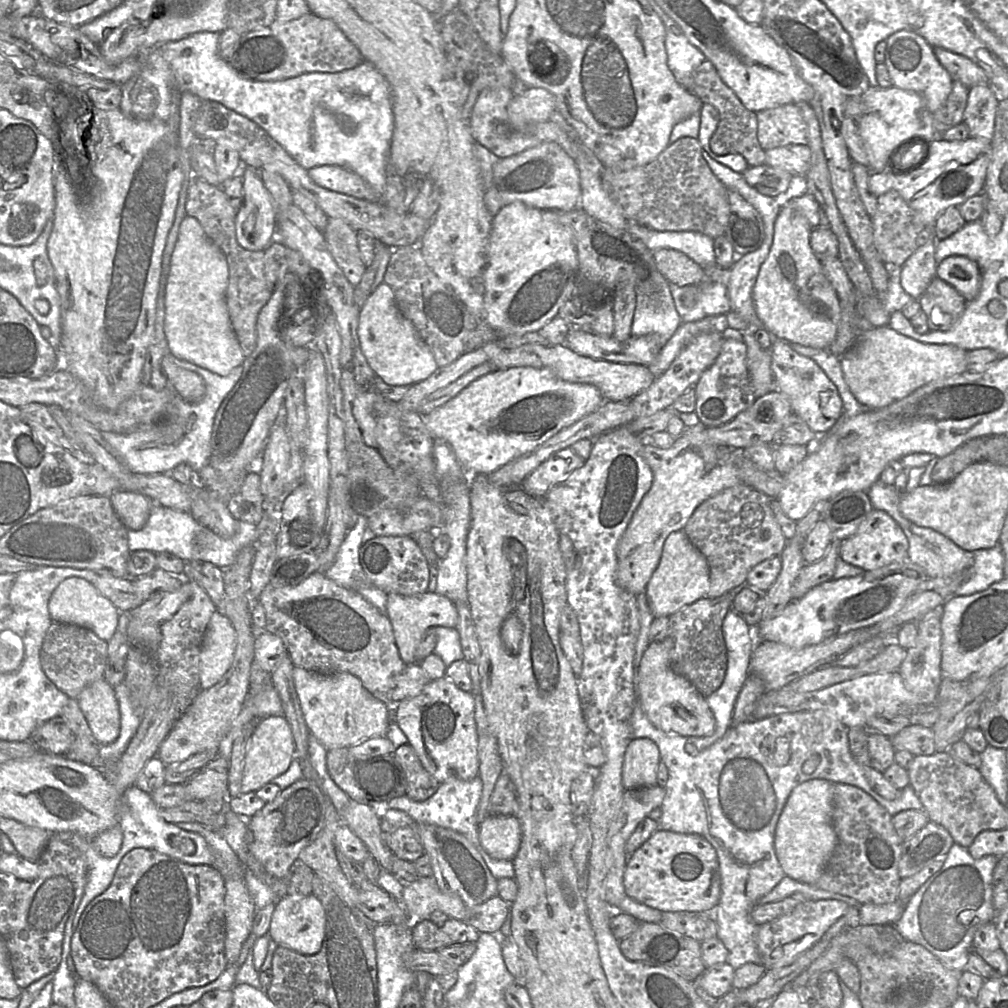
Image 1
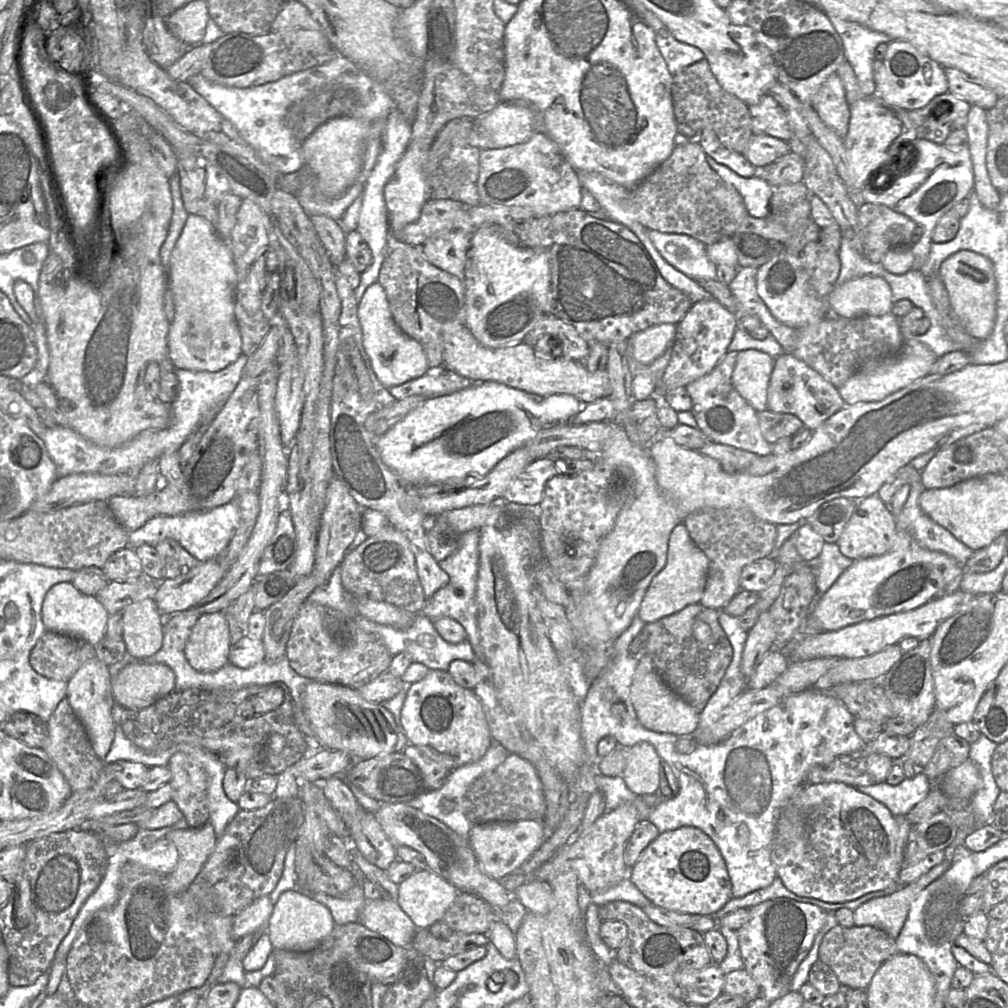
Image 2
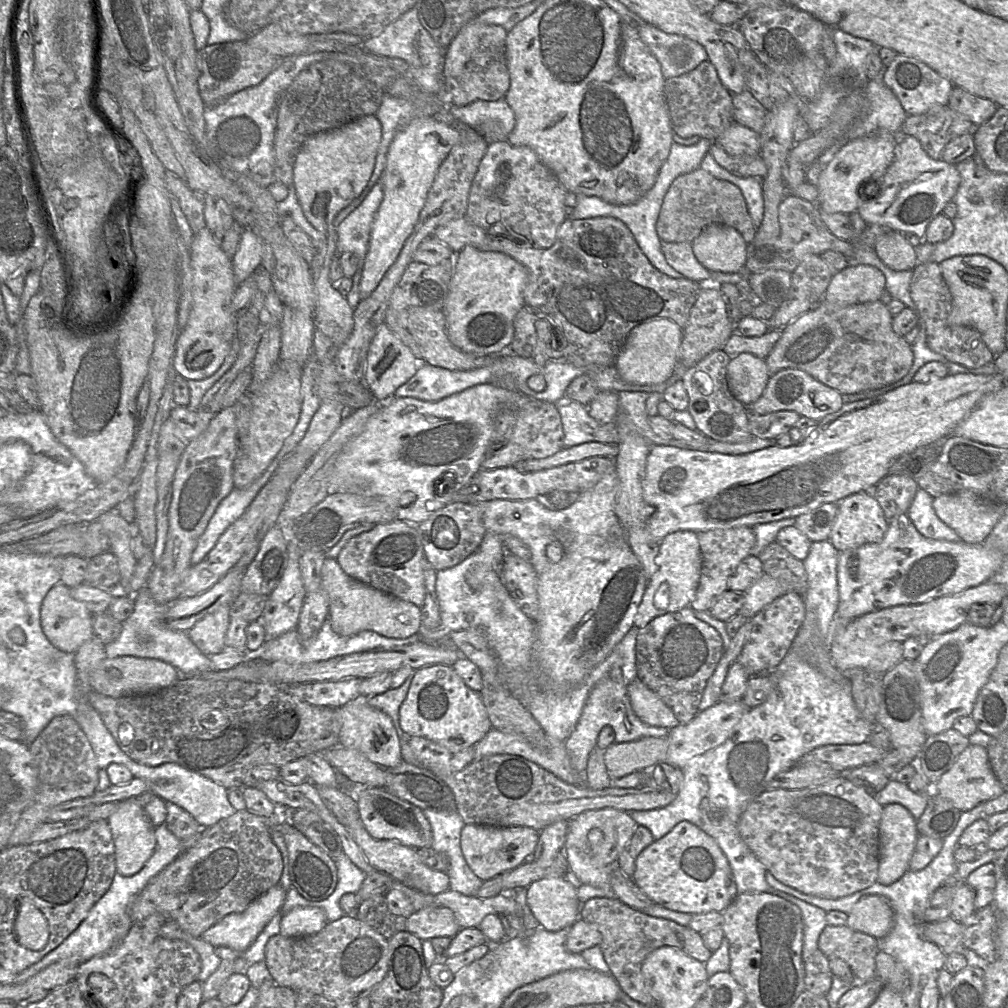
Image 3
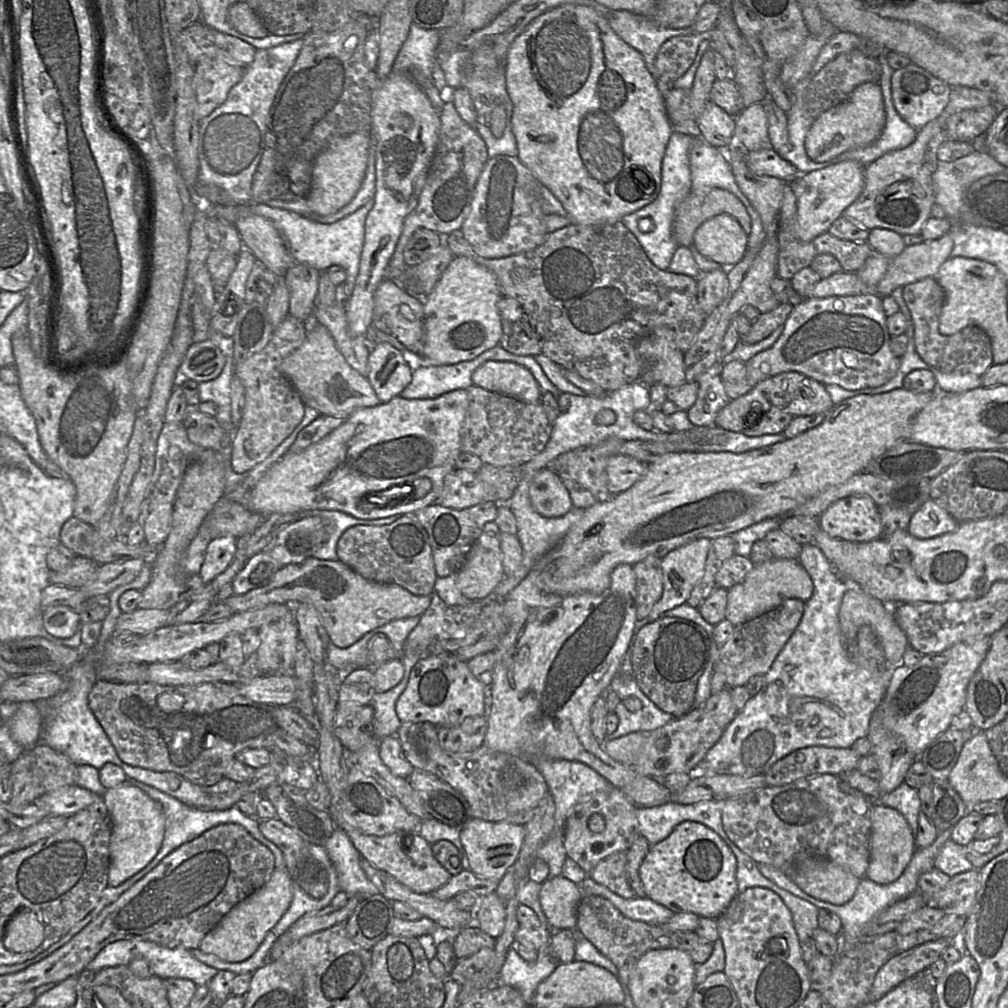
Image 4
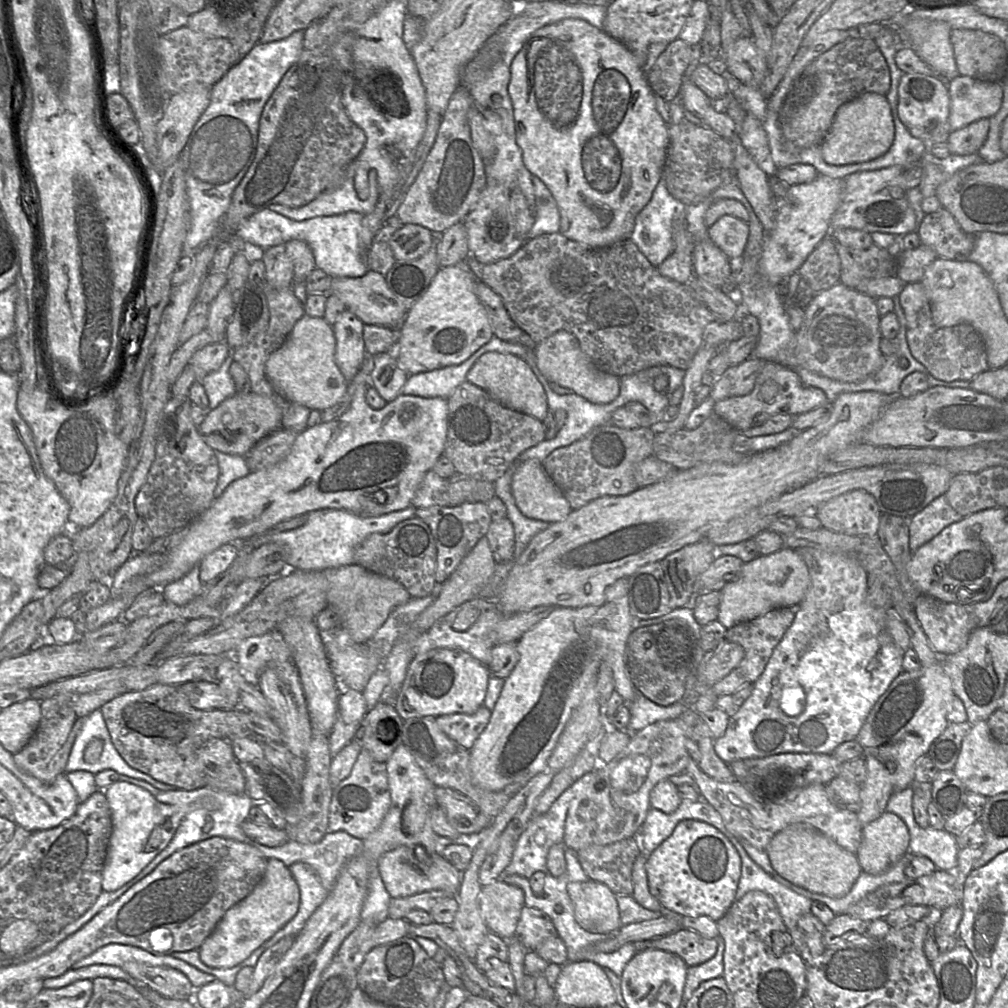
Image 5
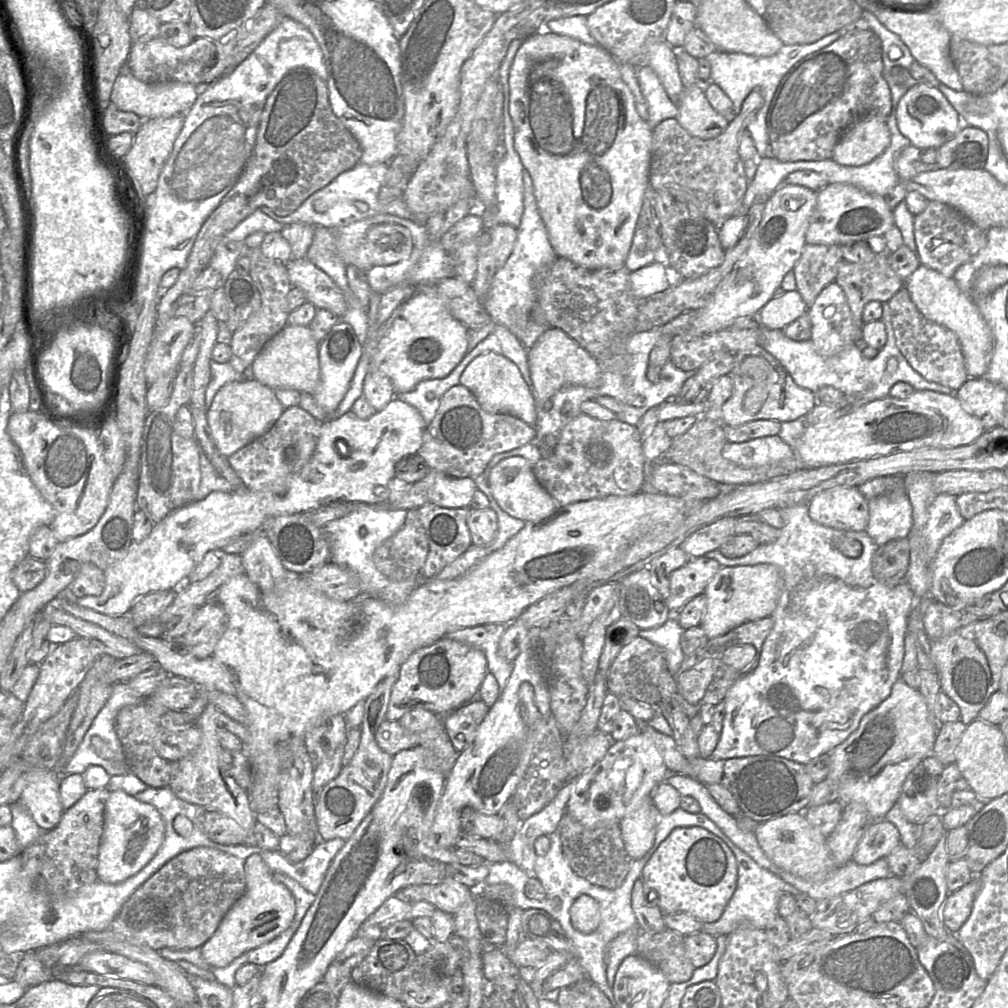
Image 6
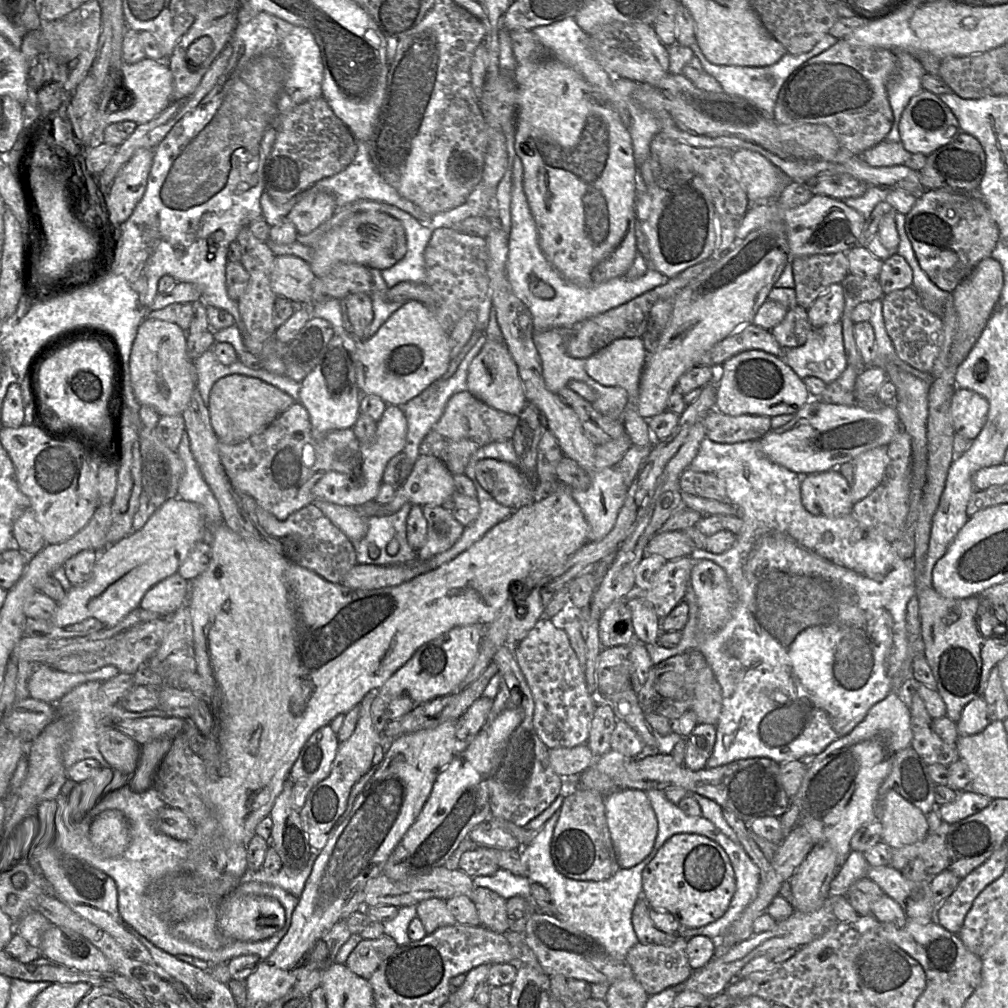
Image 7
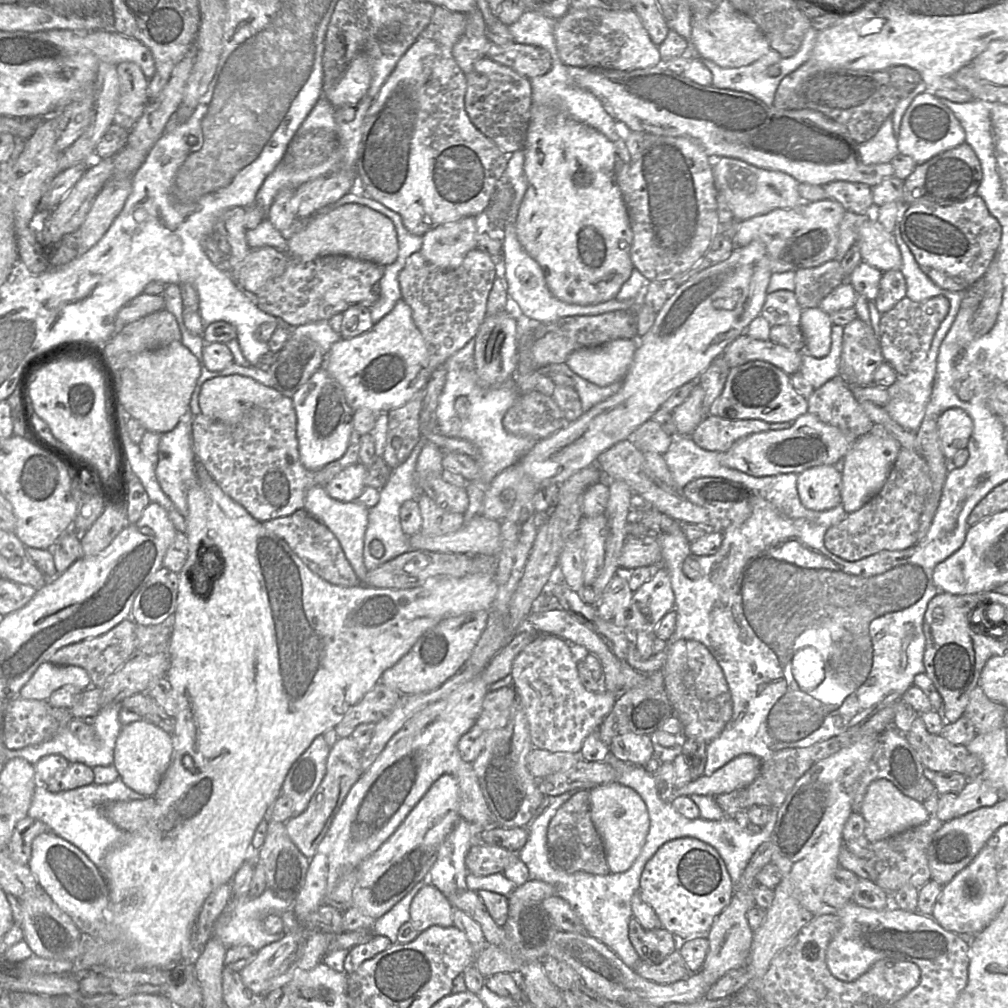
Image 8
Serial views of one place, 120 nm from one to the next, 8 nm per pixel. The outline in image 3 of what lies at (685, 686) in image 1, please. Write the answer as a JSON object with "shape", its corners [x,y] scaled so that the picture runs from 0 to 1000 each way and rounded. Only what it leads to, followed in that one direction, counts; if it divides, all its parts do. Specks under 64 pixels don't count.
{"shape":[[[633,672],[622,685],[629,707],[640,718],[662,723],[675,718],[666,703]]]}

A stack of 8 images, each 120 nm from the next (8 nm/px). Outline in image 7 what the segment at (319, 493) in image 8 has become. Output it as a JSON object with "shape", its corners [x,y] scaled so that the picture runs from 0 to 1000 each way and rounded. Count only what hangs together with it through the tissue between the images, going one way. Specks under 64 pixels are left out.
{"shape":[[[312,495],[311,499],[350,541],[362,532],[365,513],[356,510],[350,502],[339,502],[316,495]]]}

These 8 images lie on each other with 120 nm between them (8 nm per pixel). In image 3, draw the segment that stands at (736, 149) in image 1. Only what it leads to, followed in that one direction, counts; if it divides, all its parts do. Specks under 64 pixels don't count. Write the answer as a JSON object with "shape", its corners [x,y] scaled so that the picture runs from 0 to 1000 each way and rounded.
{"shape":[[[702,59],[687,70],[661,78],[659,92],[668,130],[677,137],[692,134],[708,140],[729,121],[727,94],[716,84],[708,64]]]}

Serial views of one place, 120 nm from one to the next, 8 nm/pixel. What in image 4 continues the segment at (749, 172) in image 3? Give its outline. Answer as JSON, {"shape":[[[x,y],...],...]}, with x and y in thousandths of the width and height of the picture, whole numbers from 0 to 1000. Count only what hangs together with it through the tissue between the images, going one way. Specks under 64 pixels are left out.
{"shape":[[[765,145],[744,150],[741,164],[749,173],[770,176],[781,181],[785,181],[793,174],[790,166],[772,154]]]}

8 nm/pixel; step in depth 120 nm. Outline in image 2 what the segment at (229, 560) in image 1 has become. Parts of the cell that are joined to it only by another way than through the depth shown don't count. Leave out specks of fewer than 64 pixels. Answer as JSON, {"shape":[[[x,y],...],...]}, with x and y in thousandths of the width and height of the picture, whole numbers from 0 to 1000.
{"shape":[[[234,495],[202,508],[188,508],[179,511],[156,511],[140,524],[127,528],[127,540],[136,544],[141,540],[155,543],[164,534],[176,537],[197,557],[205,557],[218,551],[227,541],[238,520],[238,507]]]}

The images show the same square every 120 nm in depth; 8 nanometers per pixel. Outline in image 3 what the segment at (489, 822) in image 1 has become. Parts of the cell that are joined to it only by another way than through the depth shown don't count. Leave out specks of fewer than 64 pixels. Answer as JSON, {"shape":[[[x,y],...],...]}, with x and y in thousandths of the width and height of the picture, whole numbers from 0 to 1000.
{"shape":[[[461,817],[457,824],[457,841],[463,857],[478,874],[505,865],[525,853],[535,834],[536,825],[523,819],[494,820]]]}

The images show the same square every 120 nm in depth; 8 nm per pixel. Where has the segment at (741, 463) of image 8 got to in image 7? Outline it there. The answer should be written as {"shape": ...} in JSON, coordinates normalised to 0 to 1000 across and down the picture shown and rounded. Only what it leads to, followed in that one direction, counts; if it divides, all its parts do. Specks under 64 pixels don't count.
{"shape":[[[803,398],[781,421],[766,426],[754,435],[755,445],[765,457],[795,471],[820,468],[846,458],[854,449],[881,442],[895,426],[886,401],[872,407],[859,407],[848,402],[831,402]]]}

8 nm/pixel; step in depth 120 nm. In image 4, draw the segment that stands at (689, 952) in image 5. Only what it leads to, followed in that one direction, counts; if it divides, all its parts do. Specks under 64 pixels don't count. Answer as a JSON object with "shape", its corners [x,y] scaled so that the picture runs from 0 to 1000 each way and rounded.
{"shape":[[[594,888],[578,890],[572,901],[571,922],[610,956],[616,977],[622,979],[631,954],[642,943],[673,941],[682,945],[689,957],[698,955],[707,944],[707,936],[698,934],[688,924],[665,924],[656,918],[626,913],[616,907],[603,892]]]}

